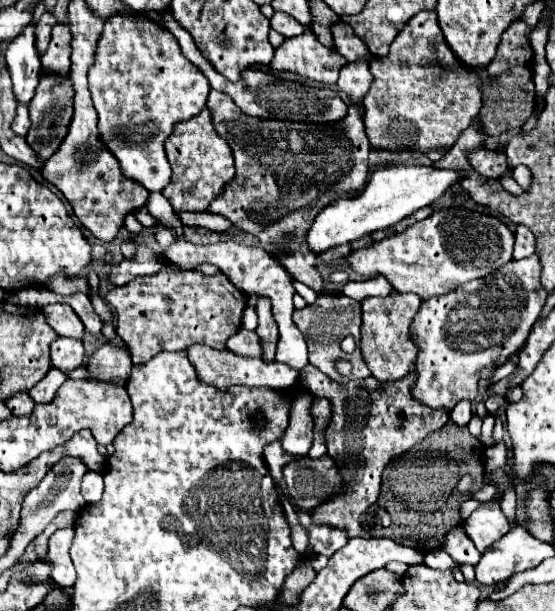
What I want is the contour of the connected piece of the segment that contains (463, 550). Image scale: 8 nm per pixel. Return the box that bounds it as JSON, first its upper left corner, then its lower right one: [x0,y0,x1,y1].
[442,526,480,564]

